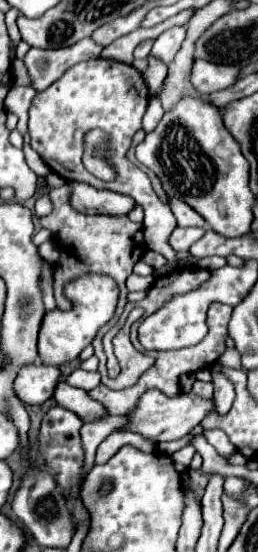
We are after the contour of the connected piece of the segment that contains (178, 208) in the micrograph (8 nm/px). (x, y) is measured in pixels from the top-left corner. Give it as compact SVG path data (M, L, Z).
M170 196L169 205L174 216L176 216L176 220L178 220L178 226L200 226L200 228L206 226L202 216L196 210L192 210L186 202L178 200L176 196Z

